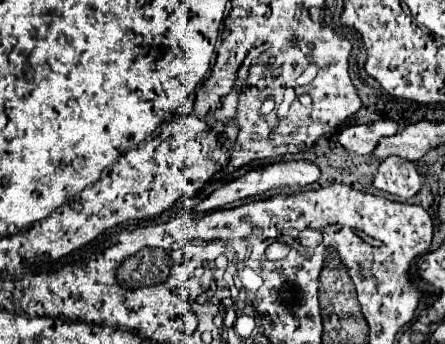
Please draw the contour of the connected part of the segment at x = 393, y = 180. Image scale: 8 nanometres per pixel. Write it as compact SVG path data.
M388 157L382 161L372 185L378 191L410 199L414 197L424 183L424 175L416 171L416 165L412 161L406 161L402 157Z

